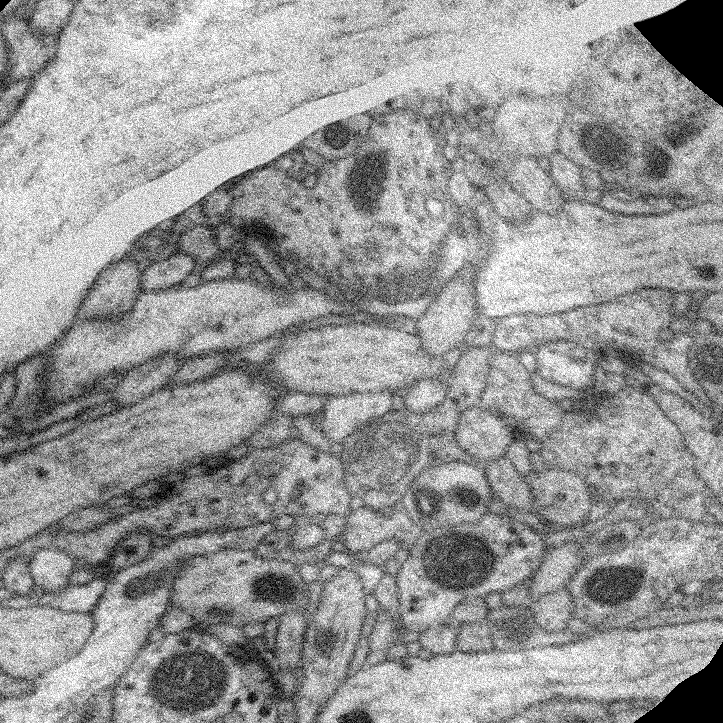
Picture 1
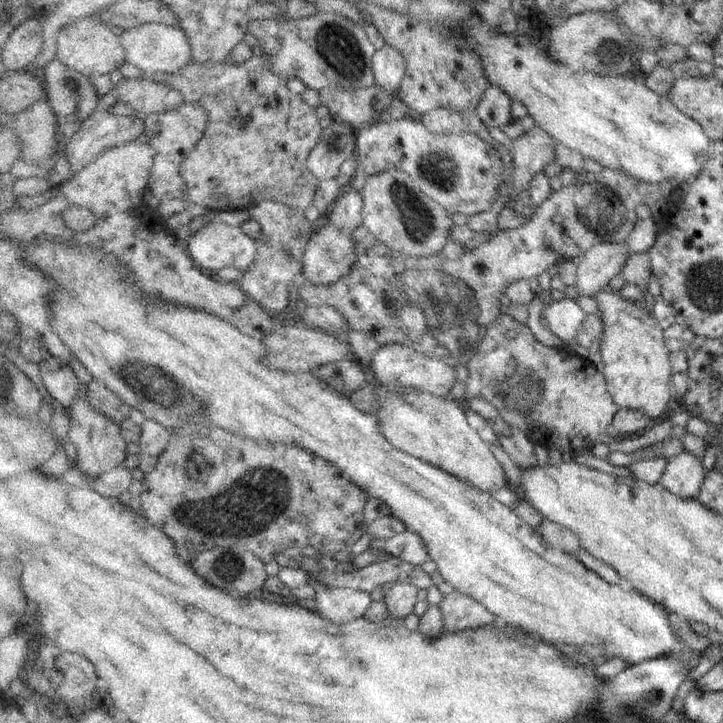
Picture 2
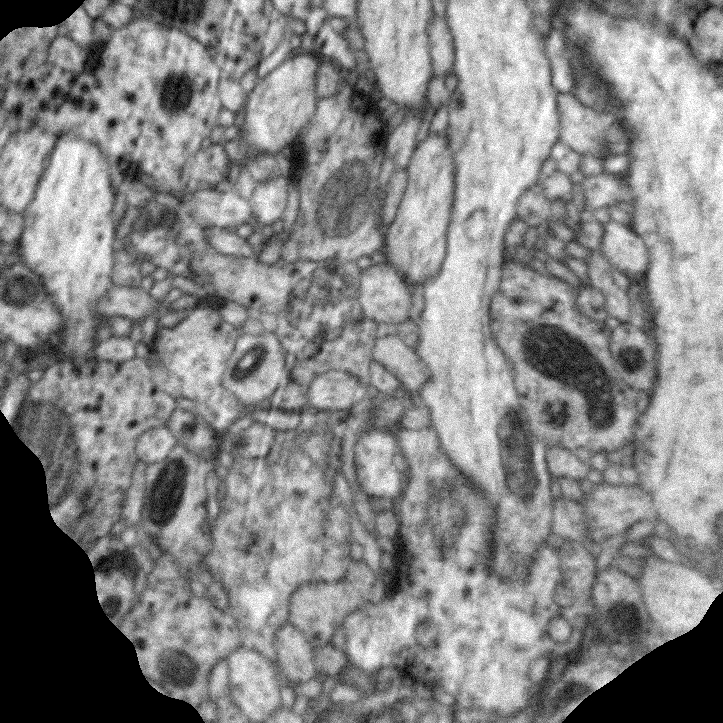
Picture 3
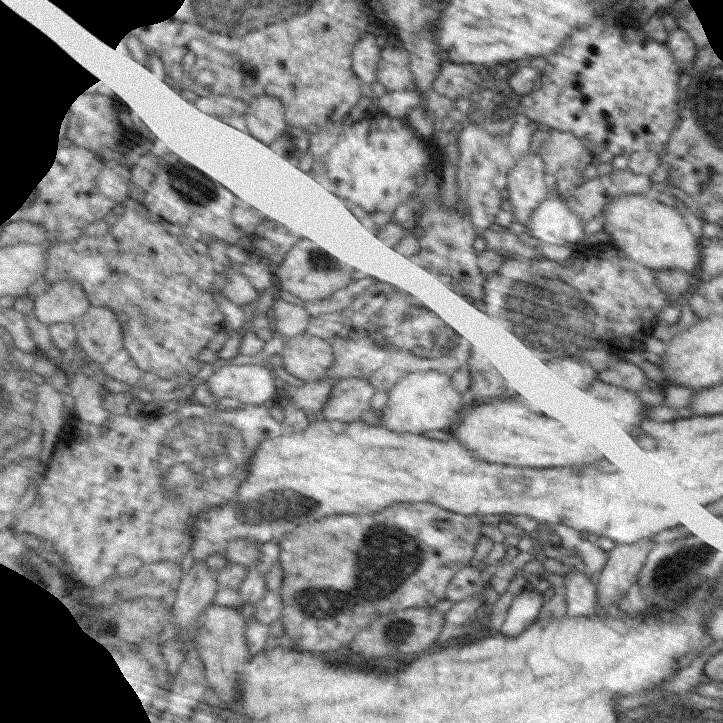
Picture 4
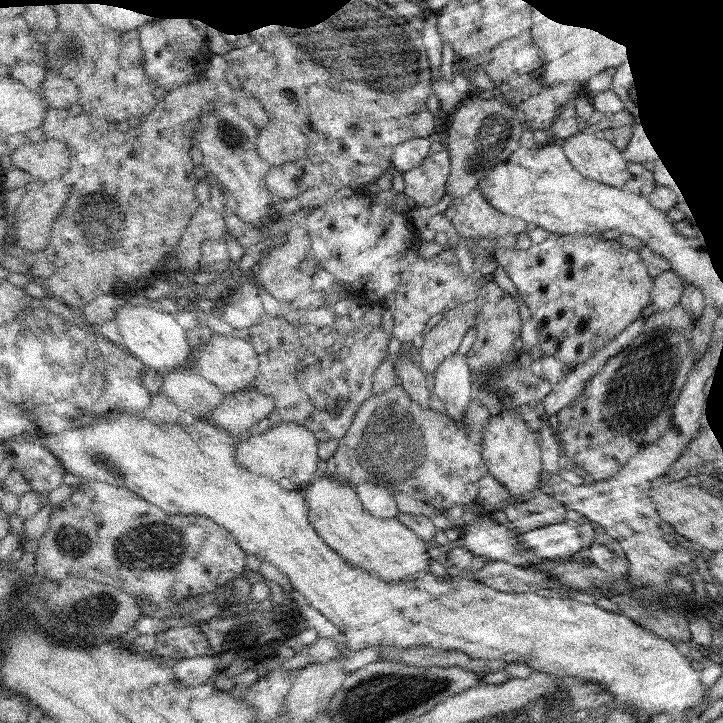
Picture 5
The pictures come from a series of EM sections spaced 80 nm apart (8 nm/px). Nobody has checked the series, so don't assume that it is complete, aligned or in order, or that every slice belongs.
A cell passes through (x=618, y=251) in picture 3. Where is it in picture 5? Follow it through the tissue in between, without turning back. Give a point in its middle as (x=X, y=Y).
(x=192, y=673)

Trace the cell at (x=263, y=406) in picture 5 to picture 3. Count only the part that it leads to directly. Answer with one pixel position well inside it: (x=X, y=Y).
(x=400, y=359)

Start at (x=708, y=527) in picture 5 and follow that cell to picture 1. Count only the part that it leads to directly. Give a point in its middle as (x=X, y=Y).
(x=24, y=642)

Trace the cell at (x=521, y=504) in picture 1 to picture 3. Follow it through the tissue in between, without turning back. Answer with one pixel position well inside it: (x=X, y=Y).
(x=289, y=395)

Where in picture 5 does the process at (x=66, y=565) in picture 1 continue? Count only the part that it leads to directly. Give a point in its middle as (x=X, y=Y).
(x=559, y=544)

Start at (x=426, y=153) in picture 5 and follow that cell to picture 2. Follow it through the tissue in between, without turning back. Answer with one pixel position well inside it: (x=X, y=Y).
(x=498, y=109)

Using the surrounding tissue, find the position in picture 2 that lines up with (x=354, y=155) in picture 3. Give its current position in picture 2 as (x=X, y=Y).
(x=547, y=418)

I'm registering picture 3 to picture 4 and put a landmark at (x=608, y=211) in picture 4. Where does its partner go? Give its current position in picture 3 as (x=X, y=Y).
(x=269, y=135)

